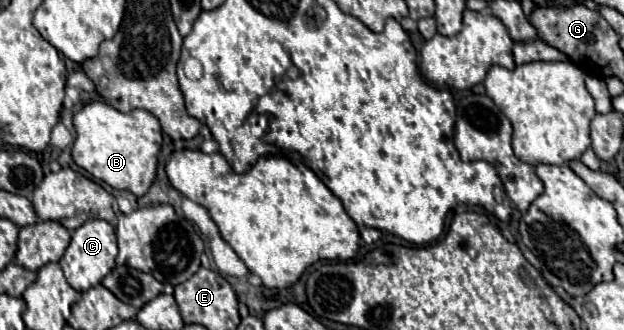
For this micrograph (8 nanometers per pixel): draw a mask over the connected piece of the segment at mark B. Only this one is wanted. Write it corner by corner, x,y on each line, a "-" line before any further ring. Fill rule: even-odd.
89,103
75,117
73,127
77,131
73,143
73,161
91,173
95,179
105,181
113,189
129,191
135,197
143,197
155,181
159,151
163,145
161,125
145,109
119,113
107,103

